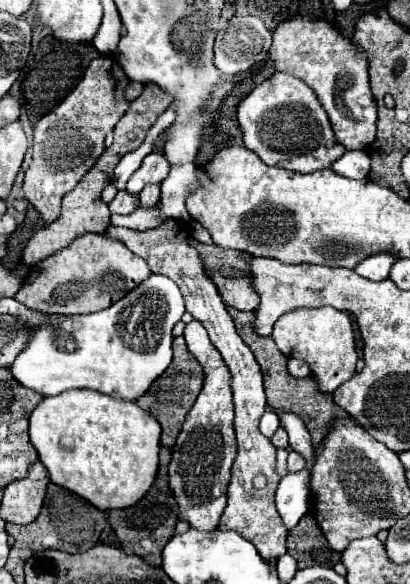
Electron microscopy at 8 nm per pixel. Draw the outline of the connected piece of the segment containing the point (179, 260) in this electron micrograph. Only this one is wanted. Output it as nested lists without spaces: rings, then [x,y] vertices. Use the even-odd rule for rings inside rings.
[[[167,220],[159,228],[149,230],[149,232],[135,232],[127,228],[111,228],[107,230],[113,238],[121,240],[133,254],[141,256],[151,272],[159,272],[169,276],[179,288],[185,298],[185,308],[187,312],[193,314],[195,320],[199,320],[213,346],[219,350],[223,356],[227,368],[231,370],[231,390],[233,390],[233,402],[235,402],[235,434],[237,434],[237,458],[231,468],[231,482],[227,490],[227,508],[219,520],[219,530],[235,530],[243,534],[249,542],[255,544],[259,554],[263,558],[279,558],[285,554],[285,538],[287,538],[287,528],[281,522],[281,516],[277,514],[275,508],[275,488],[279,484],[279,476],[275,474],[275,446],[271,444],[269,438],[265,438],[259,430],[259,420],[263,412],[267,410],[265,404],[265,392],[263,392],[263,378],[259,364],[255,362],[255,356],[251,350],[245,346],[245,342],[239,338],[231,316],[227,314],[225,302],[219,298],[219,292],[215,290],[213,282],[207,278],[203,270],[203,262],[193,250],[193,246],[187,242],[191,236],[191,230],[185,222],[181,220]],[[257,474],[263,474],[267,478],[267,484],[263,488],[253,486],[253,478]]]

